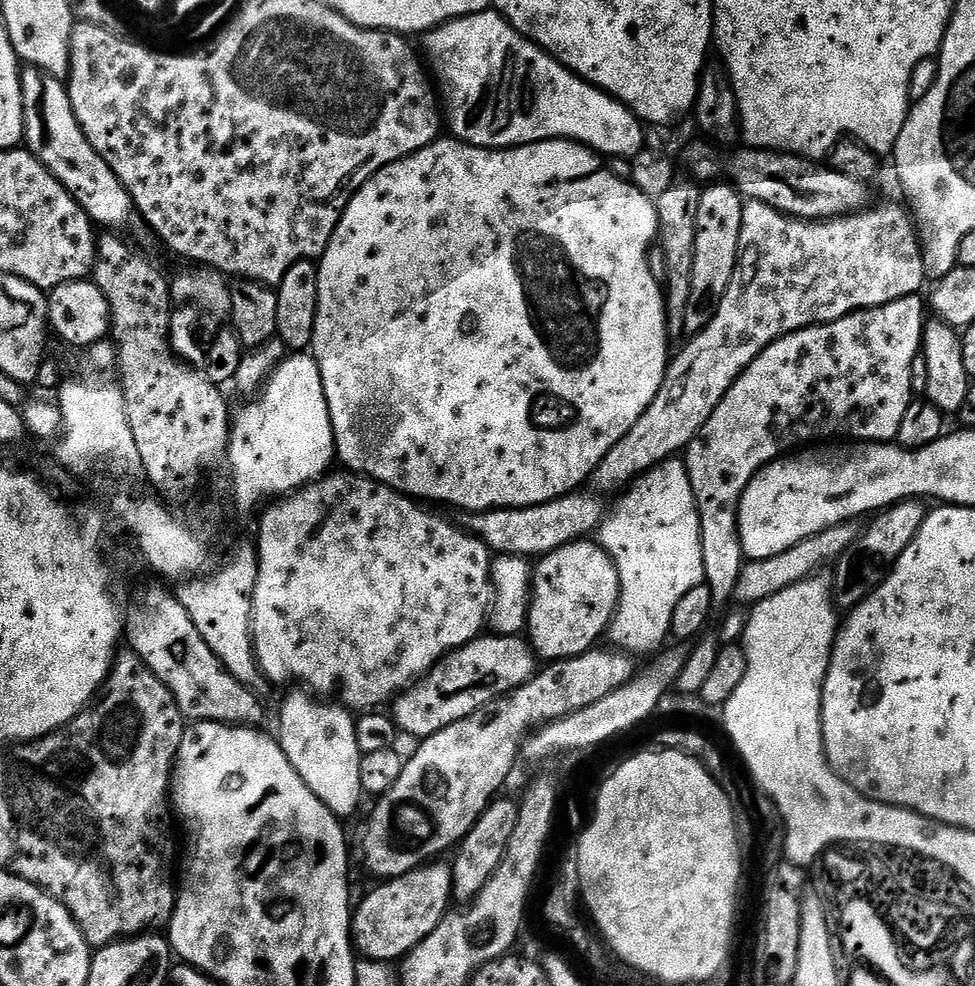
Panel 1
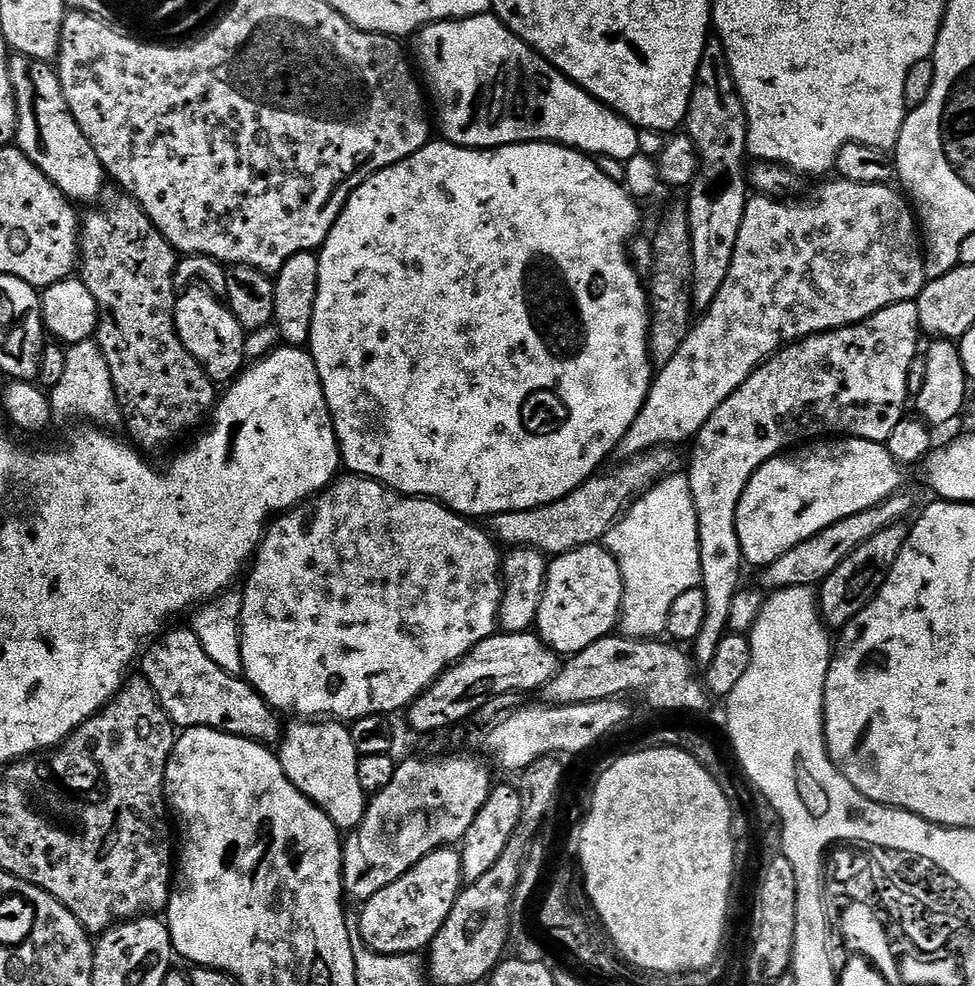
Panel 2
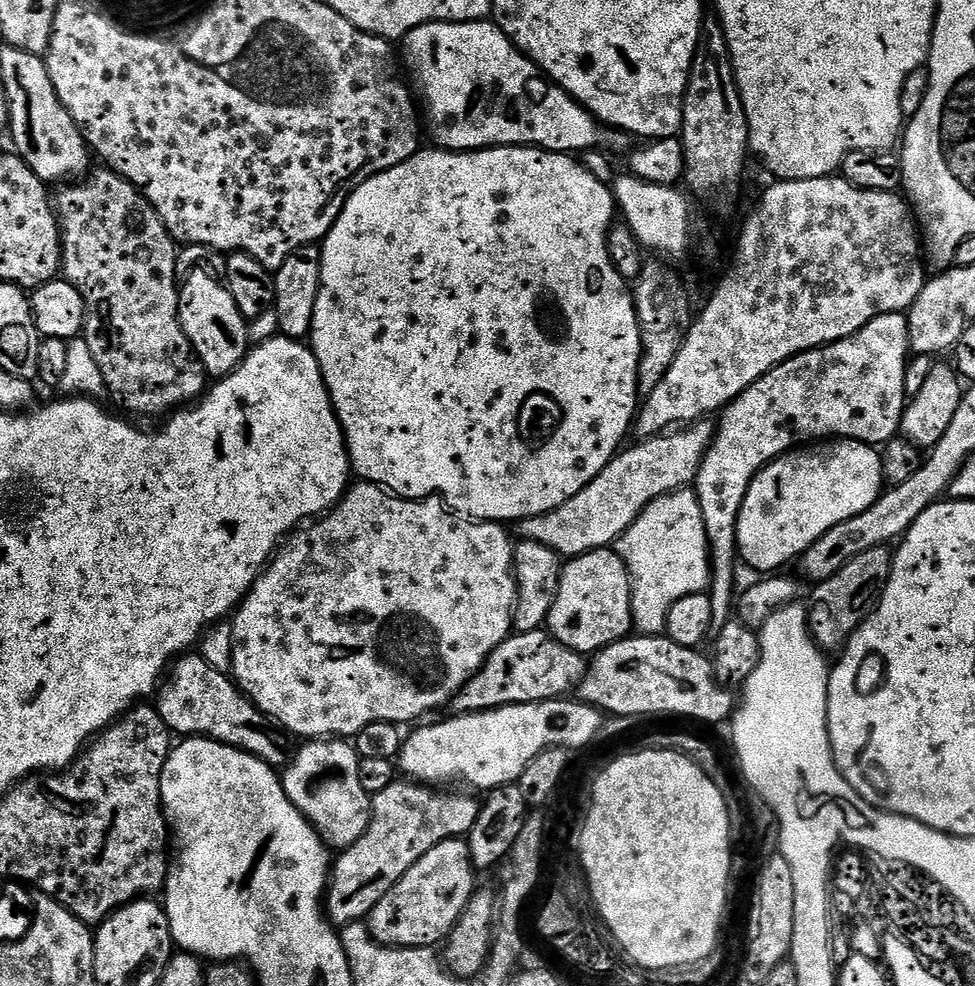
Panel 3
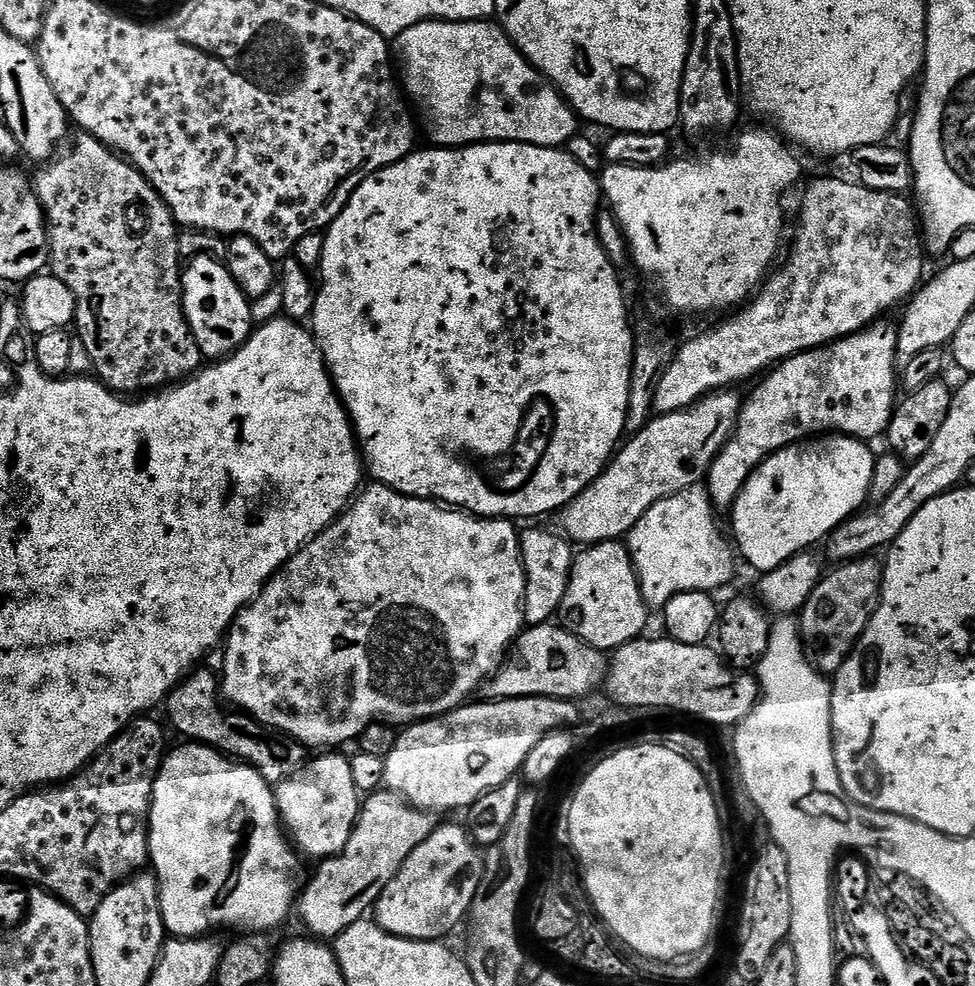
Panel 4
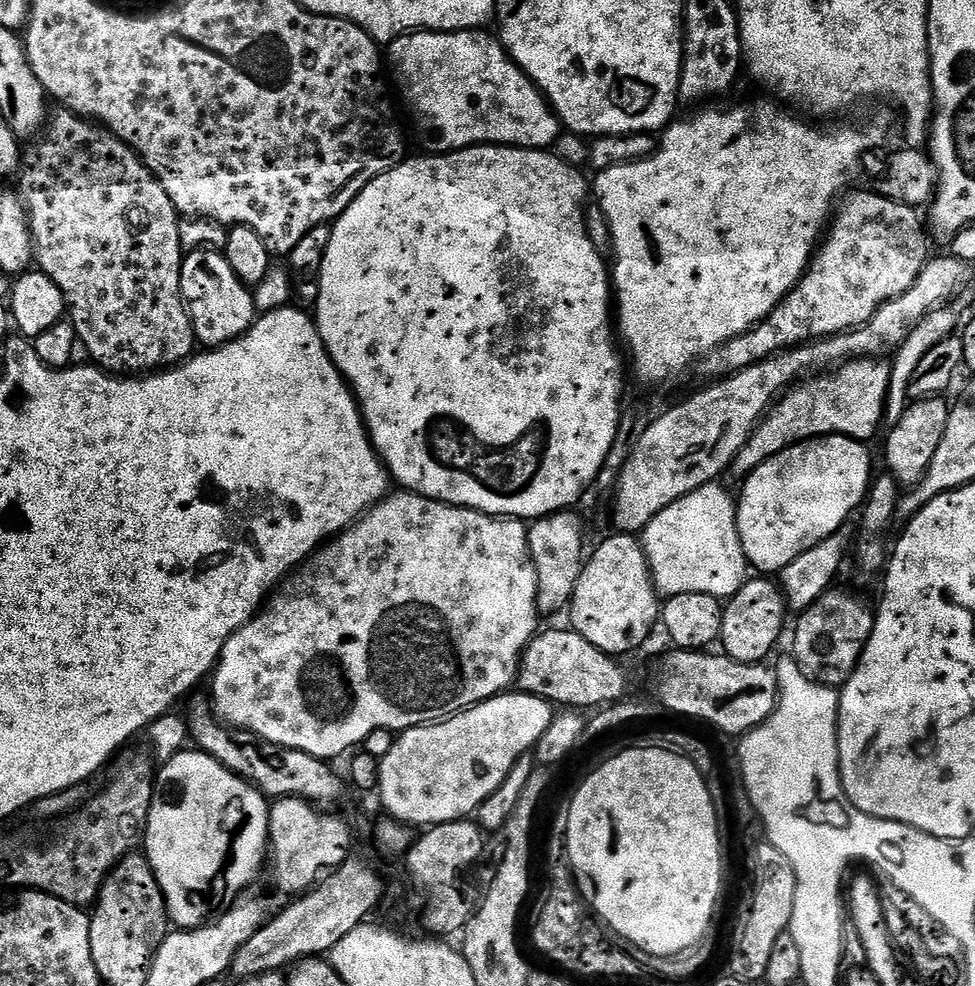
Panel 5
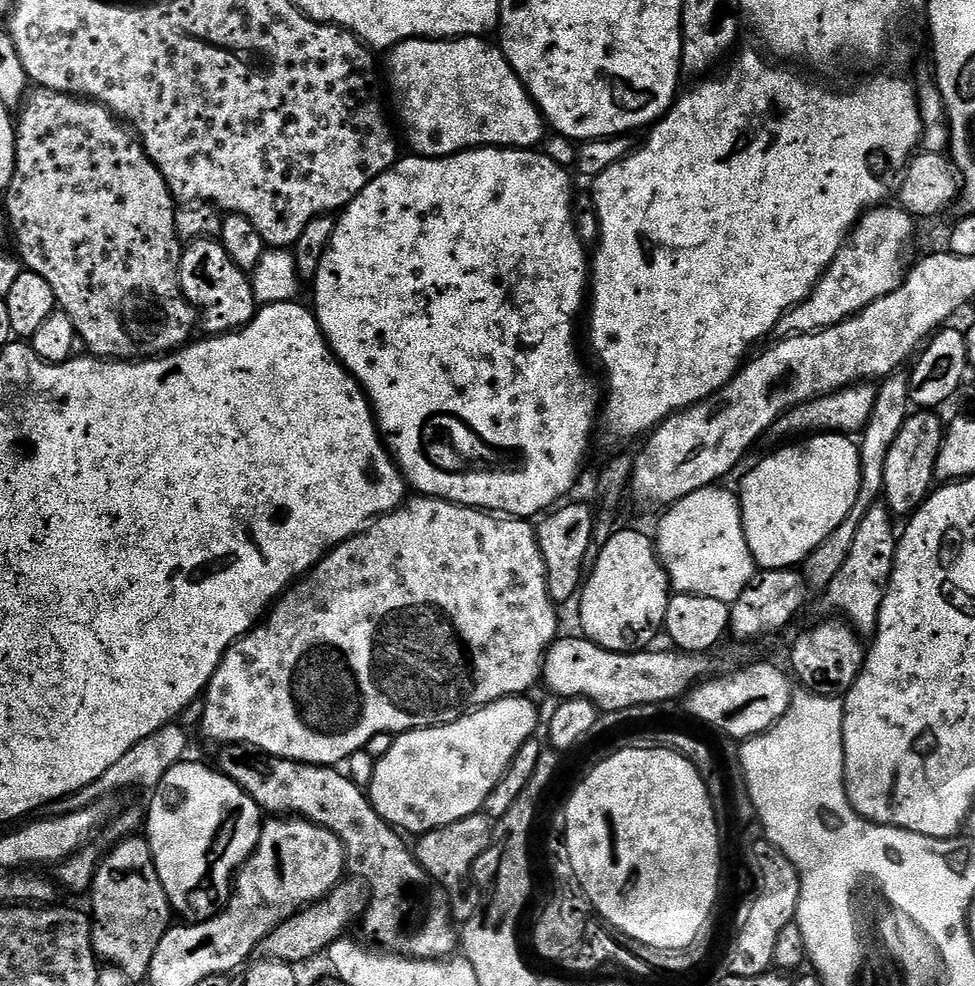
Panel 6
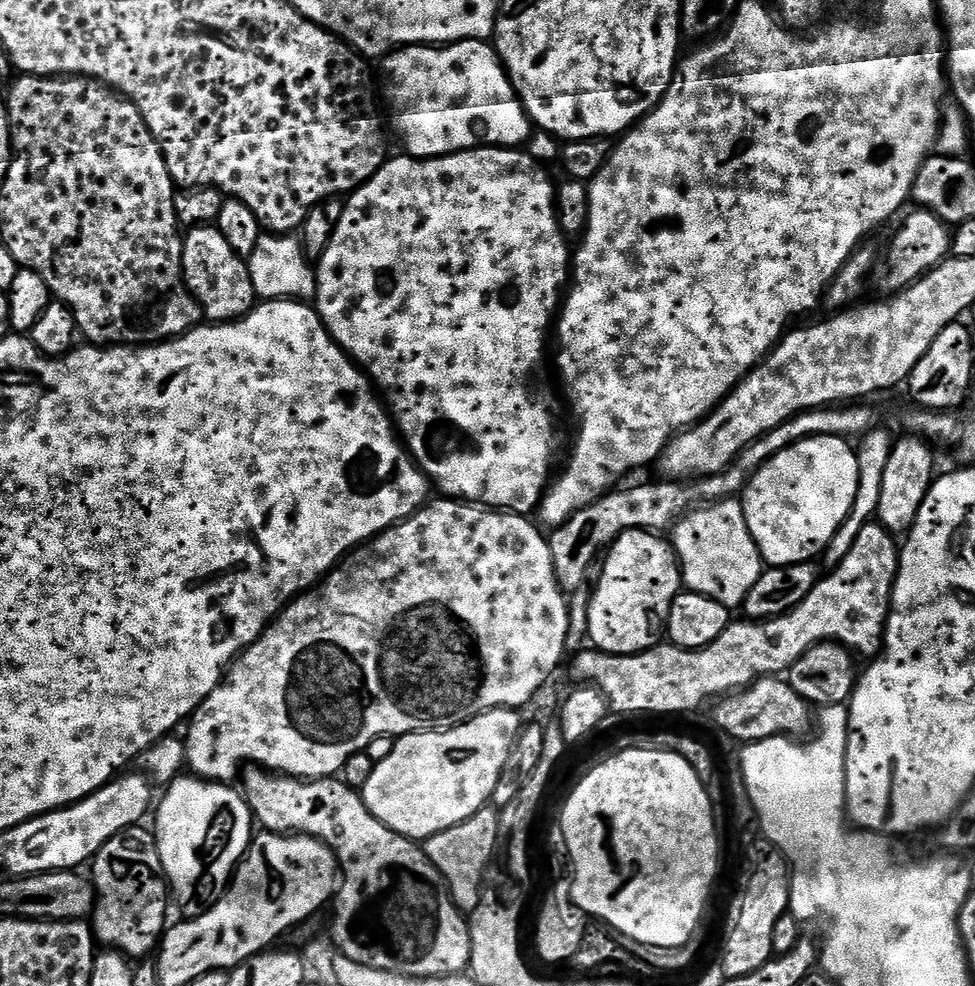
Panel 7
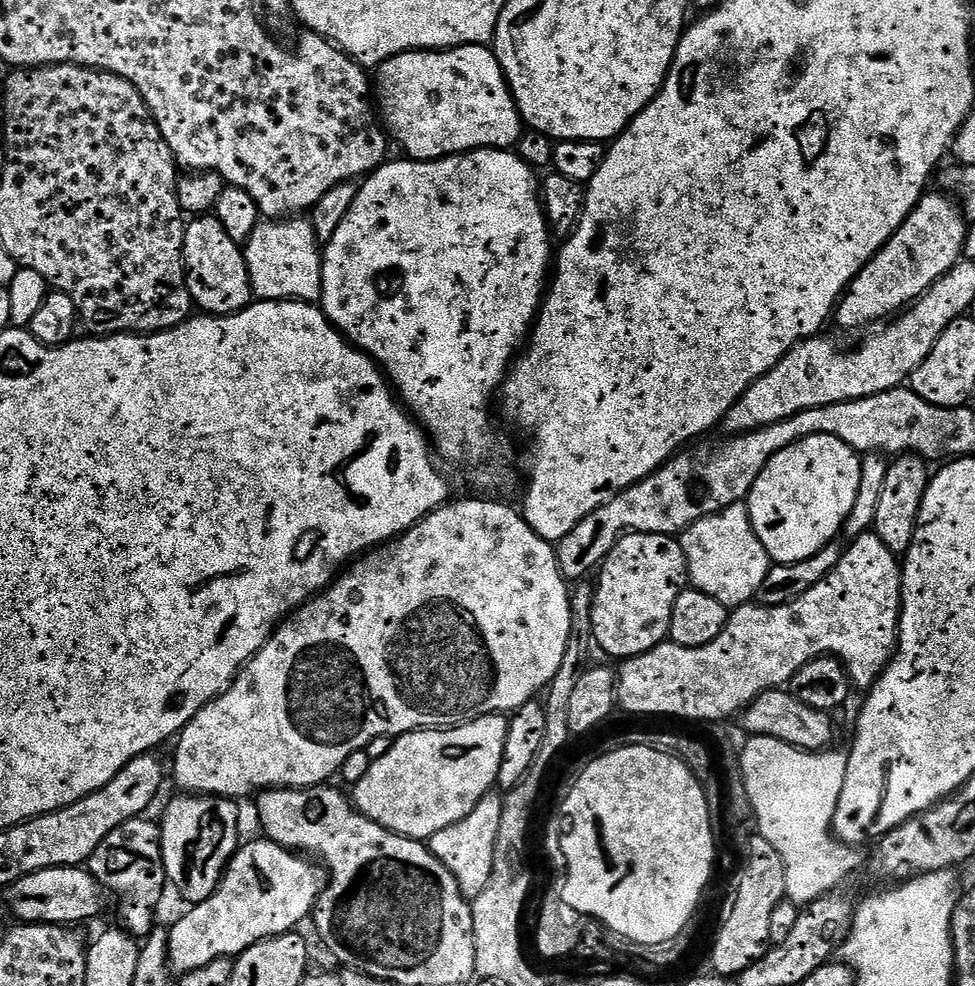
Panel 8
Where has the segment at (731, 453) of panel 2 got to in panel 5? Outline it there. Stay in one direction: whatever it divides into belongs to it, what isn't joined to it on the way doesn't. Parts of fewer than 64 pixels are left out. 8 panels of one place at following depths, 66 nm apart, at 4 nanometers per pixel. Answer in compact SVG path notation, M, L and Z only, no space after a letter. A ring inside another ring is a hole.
M865 358L850 360L838 368L831 369L827 374L816 374L793 384L773 403L772 407L765 412L763 420L756 425L746 446L742 446L742 450L736 456L730 469L731 475L747 478L759 464L766 462L771 456L777 456L782 450L801 444L803 440L815 440L818 436L848 436L851 440L868 442L868 439L884 424L884 407L891 373L892 366L887 359Z

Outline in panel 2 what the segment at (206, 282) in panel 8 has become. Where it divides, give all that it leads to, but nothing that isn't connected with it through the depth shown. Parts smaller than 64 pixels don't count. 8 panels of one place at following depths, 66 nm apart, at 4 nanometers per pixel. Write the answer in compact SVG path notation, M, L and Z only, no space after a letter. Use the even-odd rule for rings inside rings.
M193 286L181 291L176 298L176 333L190 350L190 354L204 365L208 376L214 382L231 382L245 367L245 330L234 318L223 299L208 291L204 286Z

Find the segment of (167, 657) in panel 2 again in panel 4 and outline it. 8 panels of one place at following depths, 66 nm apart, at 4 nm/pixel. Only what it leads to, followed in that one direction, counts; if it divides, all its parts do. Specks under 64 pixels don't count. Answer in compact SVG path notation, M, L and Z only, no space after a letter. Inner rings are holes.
M212 670L200 671L193 671L181 680L166 701L168 720L185 736L185 741L205 744L222 756L248 765L273 786L283 784L308 763L310 752L305 745L282 732L265 728L250 715L229 710L222 703L222 688L217 673Z

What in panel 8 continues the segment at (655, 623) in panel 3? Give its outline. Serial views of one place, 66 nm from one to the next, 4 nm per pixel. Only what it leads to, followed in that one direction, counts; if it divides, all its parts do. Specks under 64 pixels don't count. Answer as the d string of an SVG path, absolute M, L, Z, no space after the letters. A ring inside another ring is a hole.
M747 503L726 506L726 510L694 522L679 541L686 554L691 587L718 598L730 610L756 600L762 582L766 582L770 557L750 522Z

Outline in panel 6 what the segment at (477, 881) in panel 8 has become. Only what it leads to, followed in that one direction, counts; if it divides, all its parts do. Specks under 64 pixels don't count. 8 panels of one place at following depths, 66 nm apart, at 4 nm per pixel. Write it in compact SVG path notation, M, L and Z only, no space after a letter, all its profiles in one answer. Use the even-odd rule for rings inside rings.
M483 814L467 816L445 828L436 828L433 832L423 833L419 837L420 845L415 845L416 860L432 879L444 889L452 910L453 917L463 922L475 916L478 911L476 900L468 889L468 879L472 876L472 867L476 859L488 848L492 840L492 828L489 817Z

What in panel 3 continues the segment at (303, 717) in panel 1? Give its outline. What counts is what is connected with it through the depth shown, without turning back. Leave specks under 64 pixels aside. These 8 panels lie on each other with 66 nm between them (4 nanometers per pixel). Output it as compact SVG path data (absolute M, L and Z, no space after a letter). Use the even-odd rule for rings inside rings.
M312 738L295 749L290 763L283 769L282 783L290 802L309 820L320 833L320 839L332 850L350 847L362 836L368 823L372 821L372 797L362 790L358 782L358 766L361 758L355 747L344 738Z

